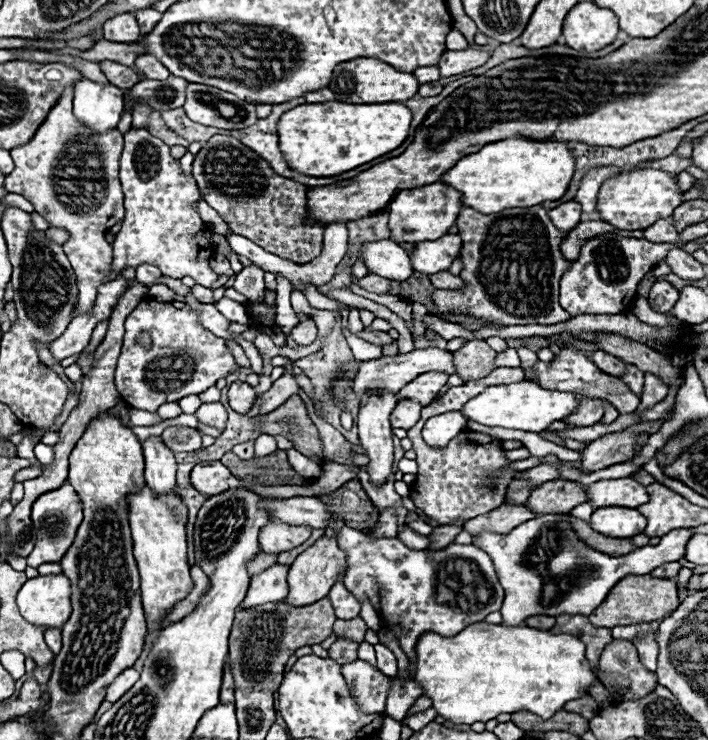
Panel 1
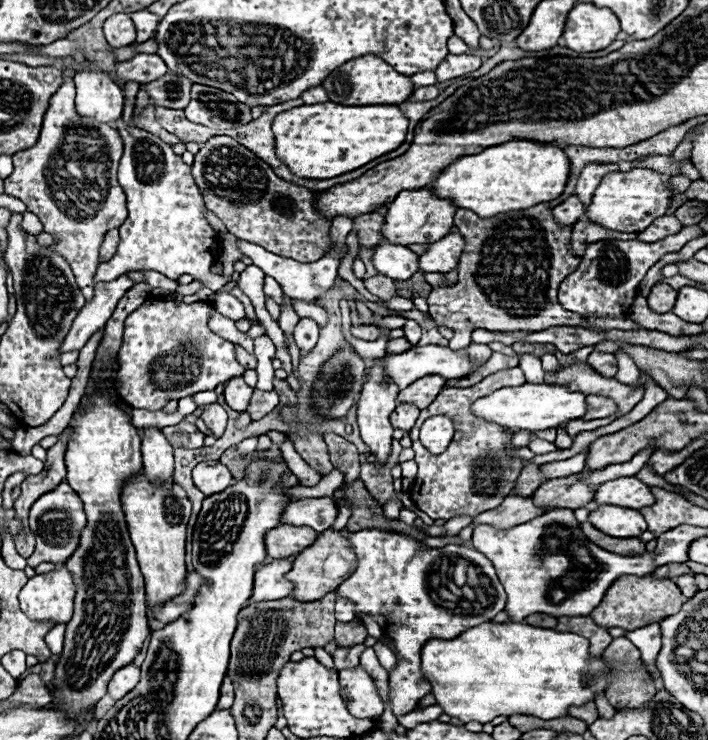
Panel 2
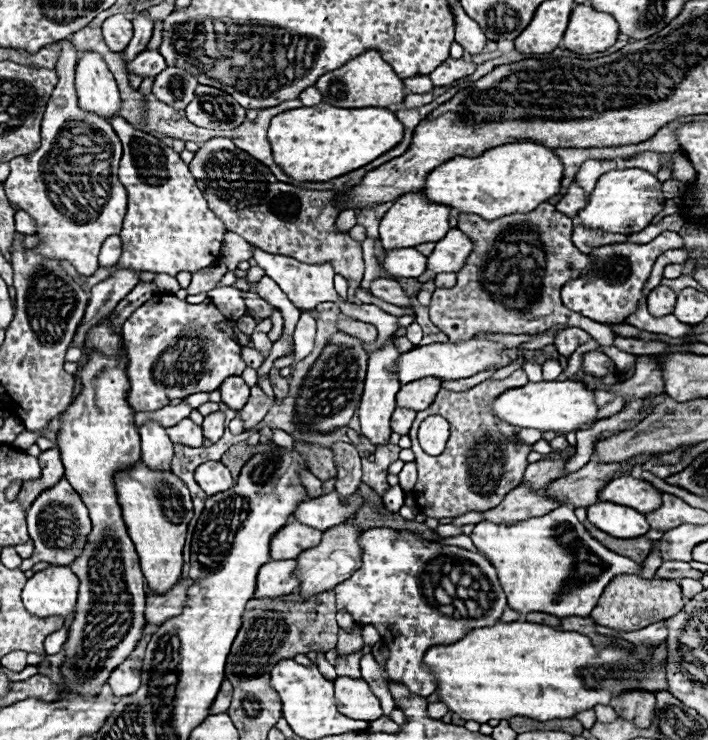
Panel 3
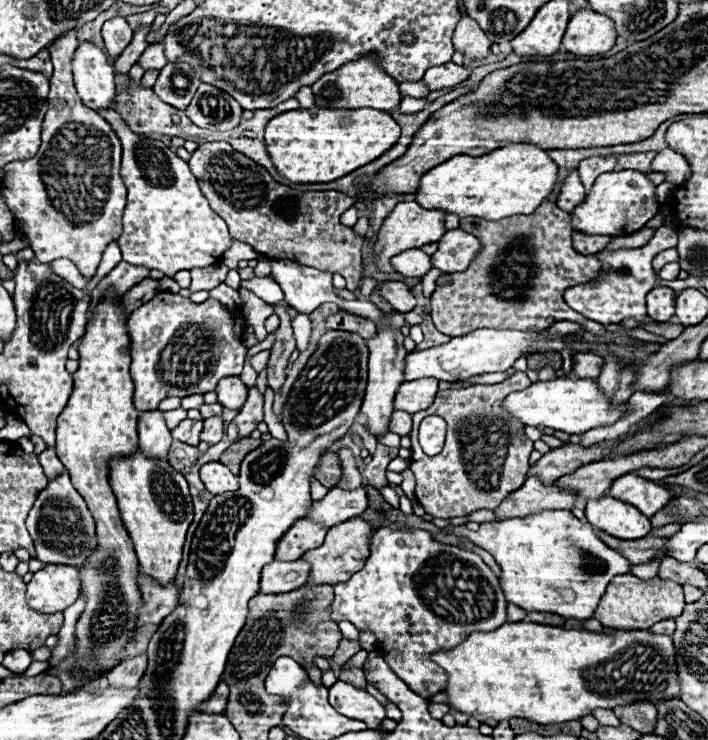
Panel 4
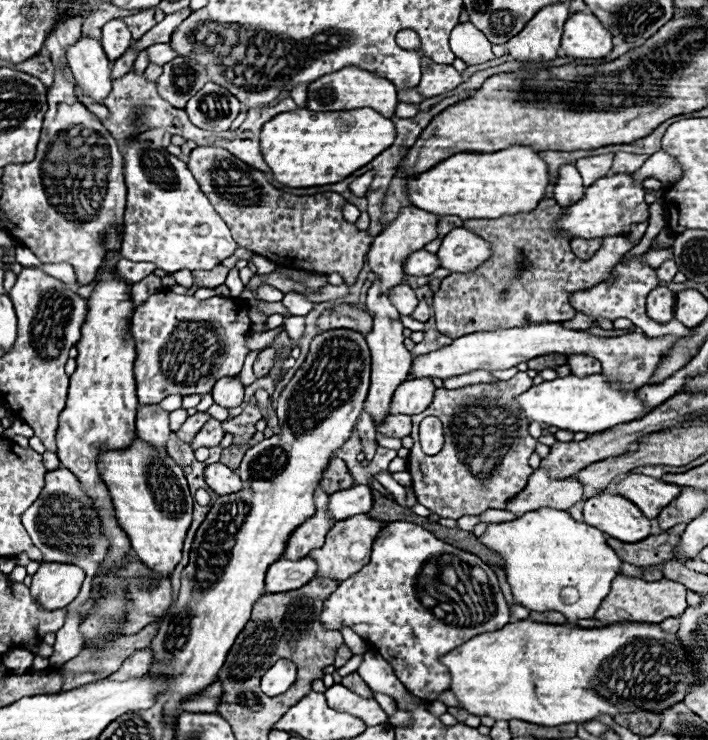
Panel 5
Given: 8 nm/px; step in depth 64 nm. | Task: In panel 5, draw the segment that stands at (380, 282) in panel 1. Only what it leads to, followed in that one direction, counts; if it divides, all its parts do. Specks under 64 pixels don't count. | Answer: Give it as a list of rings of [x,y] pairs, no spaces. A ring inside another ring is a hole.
[[[400,284],[396,288],[392,288],[390,292],[390,302],[398,308],[398,312],[402,316],[410,316],[414,312],[414,308],[418,306],[418,298],[416,292],[408,286],[408,284]]]

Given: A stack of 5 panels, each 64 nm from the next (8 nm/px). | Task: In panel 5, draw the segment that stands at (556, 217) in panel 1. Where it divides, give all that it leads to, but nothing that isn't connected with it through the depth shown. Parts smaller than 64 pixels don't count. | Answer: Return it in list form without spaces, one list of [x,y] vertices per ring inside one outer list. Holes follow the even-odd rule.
[[[564,164],[558,170],[558,180],[554,184],[554,200],[560,206],[568,206],[576,200],[580,200],[584,194],[584,186],[582,186],[582,176],[576,170],[574,164]]]

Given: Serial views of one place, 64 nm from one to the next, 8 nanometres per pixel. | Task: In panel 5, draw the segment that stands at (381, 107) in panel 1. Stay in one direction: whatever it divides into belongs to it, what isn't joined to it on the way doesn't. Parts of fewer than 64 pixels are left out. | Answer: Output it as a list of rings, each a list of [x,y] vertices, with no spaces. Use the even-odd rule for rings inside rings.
[[[296,108],[268,120],[260,132],[260,150],[274,178],[288,188],[336,184],[392,146],[396,130],[392,120],[372,108],[312,112]]]

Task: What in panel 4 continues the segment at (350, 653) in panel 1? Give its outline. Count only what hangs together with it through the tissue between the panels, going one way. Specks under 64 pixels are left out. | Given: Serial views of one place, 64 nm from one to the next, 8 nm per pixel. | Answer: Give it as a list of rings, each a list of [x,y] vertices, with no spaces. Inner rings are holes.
[[[348,668],[348,670],[342,670],[340,672],[340,680],[342,682],[348,682],[360,690],[366,688],[366,680],[364,680],[364,672],[360,668]]]

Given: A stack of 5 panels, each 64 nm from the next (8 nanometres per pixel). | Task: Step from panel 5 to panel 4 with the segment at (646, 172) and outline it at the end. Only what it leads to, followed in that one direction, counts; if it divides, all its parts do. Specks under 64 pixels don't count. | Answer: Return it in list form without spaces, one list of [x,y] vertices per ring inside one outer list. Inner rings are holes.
[[[666,148],[662,152],[658,152],[652,160],[652,166],[650,166],[652,172],[662,172],[664,174],[664,180],[670,182],[670,184],[680,184],[688,178],[688,164],[686,160],[676,154],[674,150]]]

